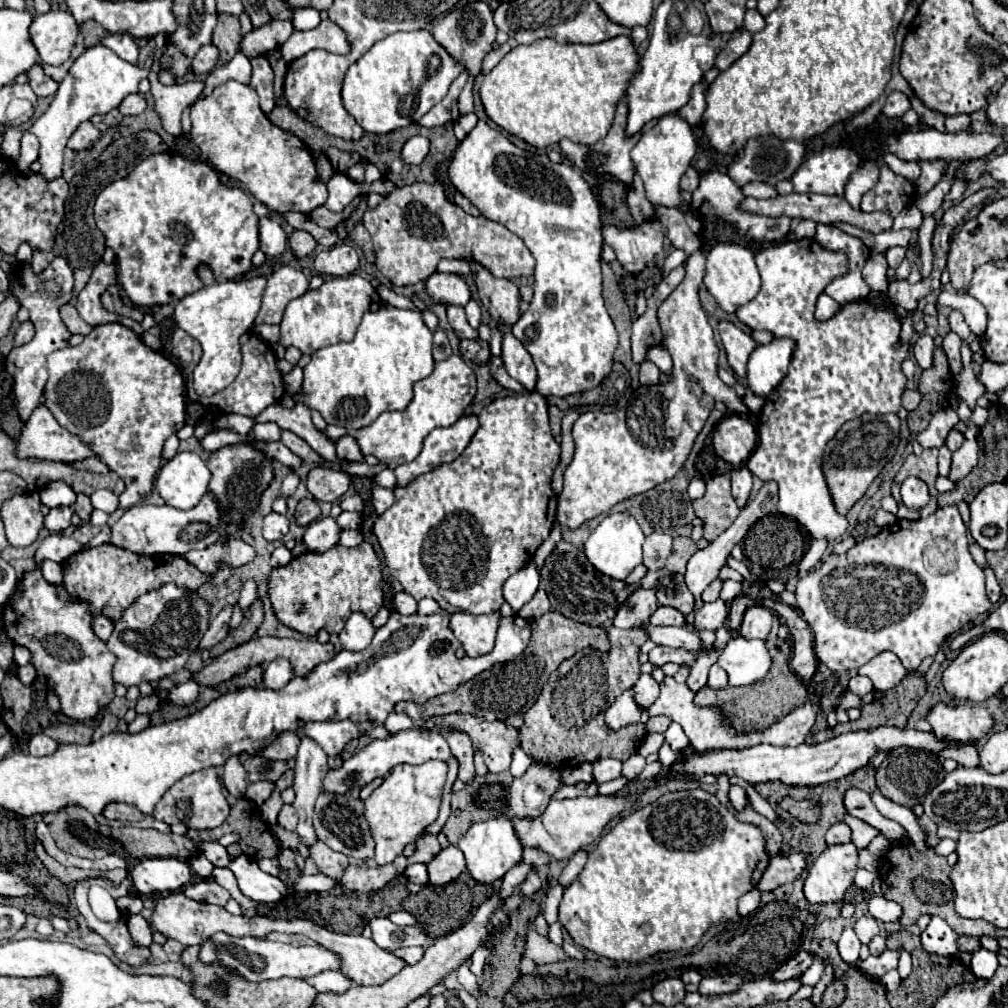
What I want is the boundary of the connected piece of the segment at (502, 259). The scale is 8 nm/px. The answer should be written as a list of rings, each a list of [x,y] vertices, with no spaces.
[[[413,183],[407,187],[395,189],[389,197],[385,197],[377,209],[367,209],[363,215],[363,225],[371,235],[375,257],[377,257],[377,267],[379,271],[397,287],[405,285],[415,285],[419,281],[425,281],[437,267],[439,259],[467,259],[467,261],[477,261],[485,269],[489,269],[495,277],[505,277],[505,279],[515,279],[515,277],[529,277],[533,275],[535,269],[535,259],[531,251],[525,247],[525,243],[511,233],[505,225],[491,221],[487,217],[473,217],[467,215],[459,205],[451,203],[445,193],[441,183]]]

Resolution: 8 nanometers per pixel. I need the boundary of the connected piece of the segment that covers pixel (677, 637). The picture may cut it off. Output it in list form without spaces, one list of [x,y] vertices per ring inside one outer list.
[[[641,625],[647,631],[647,637],[655,645],[669,645],[669,647],[683,647],[697,653],[701,647],[701,639],[687,631],[685,627],[655,627],[655,625]]]

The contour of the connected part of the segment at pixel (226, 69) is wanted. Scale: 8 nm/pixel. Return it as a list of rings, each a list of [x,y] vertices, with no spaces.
[[[237,51],[237,55],[225,63],[225,65],[217,65],[205,79],[205,89],[203,95],[209,95],[217,85],[225,83],[225,81],[239,81],[239,83],[249,83],[251,79],[251,63],[247,59],[247,55],[243,51]]]

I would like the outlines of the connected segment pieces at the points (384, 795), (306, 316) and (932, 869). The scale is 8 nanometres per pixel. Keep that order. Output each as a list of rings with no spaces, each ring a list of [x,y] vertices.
[[[427,761],[423,765],[397,765],[389,777],[363,801],[365,819],[375,839],[375,863],[391,863],[409,843],[413,843],[437,819],[441,791],[447,777],[447,763]]]
[[[347,275],[347,277],[333,277],[327,279],[321,287],[307,291],[305,295],[293,299],[283,315],[281,321],[281,345],[283,347],[297,347],[305,355],[313,355],[315,351],[341,343],[351,341],[355,331],[367,311],[377,311],[381,307],[381,299],[373,285],[363,279],[361,275]]]
[[[927,815],[917,817],[917,823],[923,829],[929,847],[925,851],[919,851],[909,841],[907,845],[893,847],[891,851],[887,851],[887,855],[883,855],[881,863],[879,863],[879,877],[883,881],[887,881],[887,893],[885,893],[885,897],[891,899],[891,901],[895,901],[895,903],[899,903],[903,907],[903,915],[899,917],[901,925],[909,927],[909,925],[913,925],[917,921],[919,915],[927,913],[927,915],[939,915],[939,917],[943,917],[957,935],[971,935],[971,937],[989,935],[989,937],[995,937],[995,939],[1007,935],[1005,929],[987,925],[987,921],[969,921],[969,919],[963,919],[963,917],[959,917],[955,913],[955,907],[953,907],[955,893],[953,893],[953,885],[951,885],[951,879],[949,879],[951,867],[947,865],[945,857],[941,857],[941,855],[935,853],[935,845],[939,843],[937,825]]]

